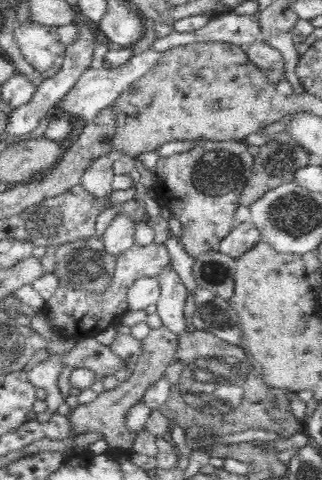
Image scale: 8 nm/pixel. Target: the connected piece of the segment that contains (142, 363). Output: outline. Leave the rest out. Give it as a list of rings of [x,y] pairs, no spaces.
[[[164,325],[158,329],[152,329],[150,335],[142,340],[142,354],[132,365],[131,375],[128,380],[119,382],[116,388],[101,392],[94,401],[87,404],[79,404],[68,413],[68,417],[74,423],[72,436],[78,436],[78,434],[85,434],[86,432],[99,432],[106,439],[110,448],[125,452],[130,450],[130,447],[134,444],[134,437],[131,437],[125,425],[126,411],[137,402],[143,400],[147,388],[153,382],[164,377],[164,370],[170,366],[170,363],[176,357],[180,342],[180,336],[171,332]]]

